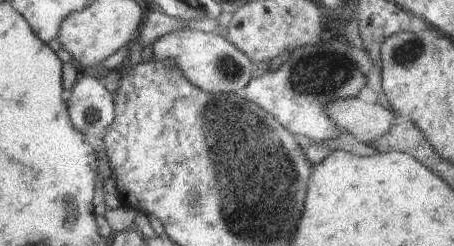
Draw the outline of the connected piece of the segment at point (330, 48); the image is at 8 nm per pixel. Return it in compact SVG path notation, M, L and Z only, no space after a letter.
M330 35L326 39L323 37L322 44L298 48L275 71L268 70L258 78L254 77L241 94L276 116L294 135L320 142L334 140L346 134L347 130L340 128L326 114L326 106L334 100L356 98L358 90L366 86L364 73L348 58L348 48L351 46L347 42L335 40Z

